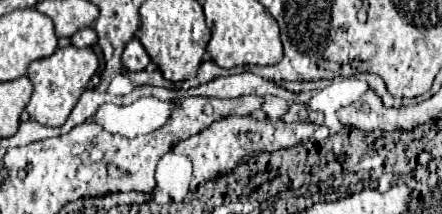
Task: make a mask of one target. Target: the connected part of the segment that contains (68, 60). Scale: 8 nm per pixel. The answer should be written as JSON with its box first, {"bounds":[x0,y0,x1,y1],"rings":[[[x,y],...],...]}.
{"bounds":[27,45,99,127],"rings":[[[69,45],[65,49],[57,49],[51,57],[33,61],[29,65],[29,79],[35,87],[35,91],[27,105],[27,113],[41,125],[61,127],[67,121],[67,117],[71,115],[73,107],[77,105],[81,93],[87,89],[87,83],[95,75],[97,67],[99,67],[99,59],[91,47],[79,49],[73,45]]]}

